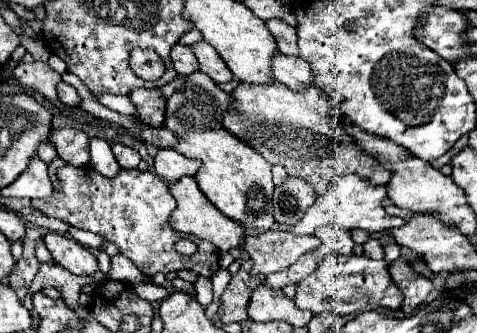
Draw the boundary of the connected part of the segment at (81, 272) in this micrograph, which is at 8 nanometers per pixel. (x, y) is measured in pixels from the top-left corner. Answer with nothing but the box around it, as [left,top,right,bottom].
[43,234,97,276]

